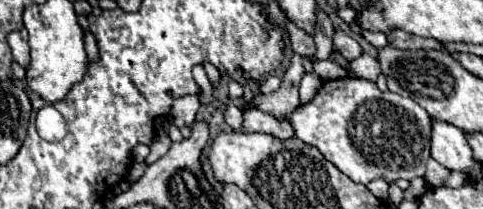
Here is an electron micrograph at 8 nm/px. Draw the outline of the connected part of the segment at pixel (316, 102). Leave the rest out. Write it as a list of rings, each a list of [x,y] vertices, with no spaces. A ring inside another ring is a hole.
[[[360,78],[328,80],[308,104],[292,112],[290,124],[294,138],[318,148],[326,160],[358,184],[368,184],[376,178],[384,178],[386,182],[396,182],[398,178],[412,180],[426,172],[426,160],[430,158],[428,112],[412,98],[380,92],[374,82]],[[354,132],[356,144],[352,138]]]

